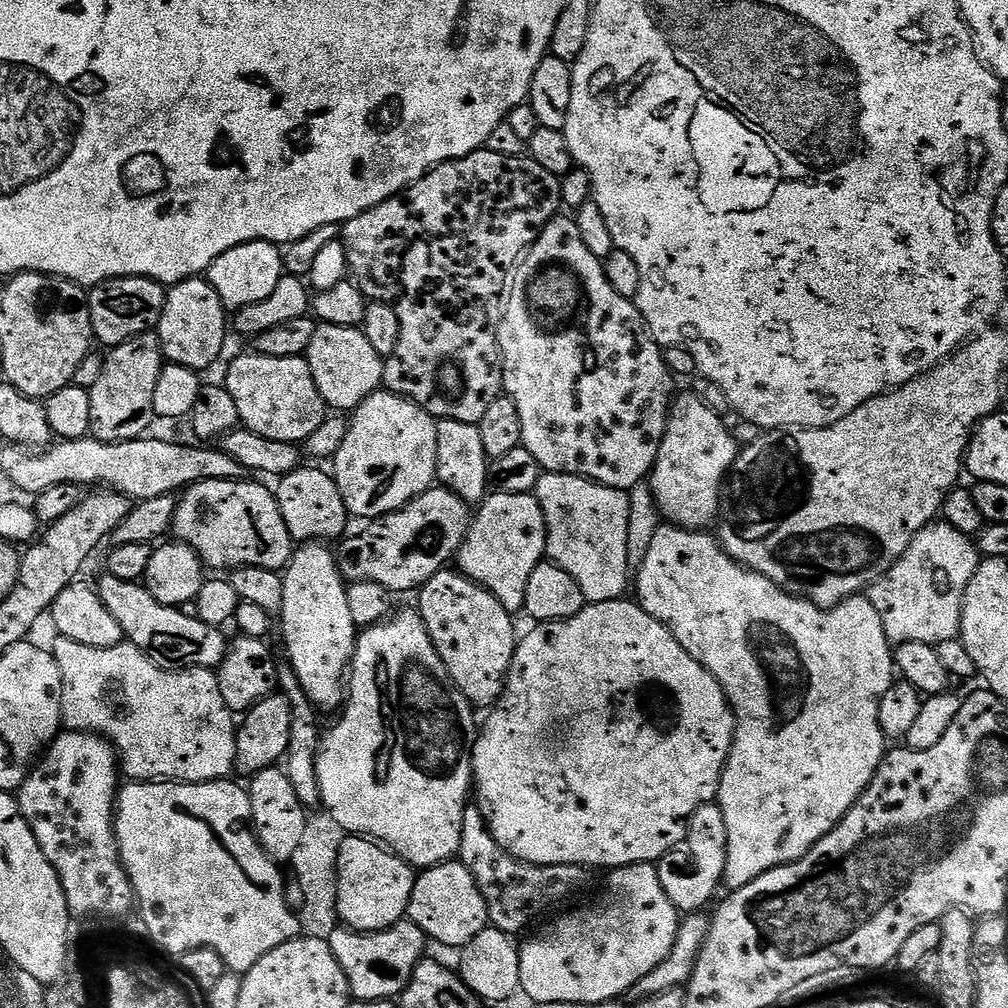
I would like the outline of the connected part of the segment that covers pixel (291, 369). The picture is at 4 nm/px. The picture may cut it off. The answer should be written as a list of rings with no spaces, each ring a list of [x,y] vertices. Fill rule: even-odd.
[[[259,354],[240,356],[228,368],[226,386],[238,406],[243,427],[274,442],[299,445],[310,438],[326,419],[326,405],[304,356],[270,358]]]

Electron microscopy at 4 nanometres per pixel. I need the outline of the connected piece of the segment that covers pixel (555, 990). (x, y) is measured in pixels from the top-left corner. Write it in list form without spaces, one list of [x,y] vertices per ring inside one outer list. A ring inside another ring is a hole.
[[[655,863],[650,864],[631,864],[625,868],[618,868],[607,873],[608,885],[604,888],[604,893],[593,902],[592,908],[580,908],[577,912],[568,912],[565,916],[560,916],[557,920],[552,920],[537,936],[529,935],[525,944],[519,945],[520,949],[520,992],[528,995],[536,1004],[604,1004],[607,1000],[612,1000],[615,996],[623,997],[629,990],[630,986],[634,986],[634,982],[638,982],[638,978],[646,978],[646,974],[650,974],[650,970],[654,970],[654,966],[658,966],[658,962],[662,962],[666,958],[666,954],[670,954],[670,950],[676,941],[676,935],[680,929],[680,921],[682,913],[679,908],[674,906],[674,902],[670,902],[670,898],[666,898],[666,890],[662,890],[662,882],[660,881],[660,870]]]

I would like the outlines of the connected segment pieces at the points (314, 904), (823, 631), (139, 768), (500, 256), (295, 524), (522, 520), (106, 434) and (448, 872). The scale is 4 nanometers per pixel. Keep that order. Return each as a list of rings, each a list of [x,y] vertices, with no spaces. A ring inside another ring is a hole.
[[[319,814],[309,815],[305,822],[302,842],[290,861],[292,874],[287,877],[287,885],[296,892],[294,911],[300,919],[300,931],[310,938],[327,940],[338,926],[336,914],[336,863],[338,850],[345,838],[345,831],[334,822],[331,816]]]
[[[665,523],[654,534],[650,542],[650,550],[642,566],[634,576],[634,592],[638,597],[641,608],[646,610],[658,622],[662,622],[674,634],[674,638],[718,682],[718,686],[728,699],[732,717],[736,720],[736,728],[732,734],[732,745],[728,761],[724,763],[724,772],[720,775],[720,790],[718,803],[722,810],[722,818],[726,818],[726,870],[724,871],[723,887],[735,890],[754,882],[762,874],[774,870],[783,864],[792,864],[800,860],[813,846],[838,822],[842,822],[845,814],[852,809],[854,802],[858,802],[861,794],[872,785],[876,777],[878,766],[884,761],[886,751],[886,737],[878,722],[878,706],[882,702],[882,694],[890,690],[894,683],[894,648],[888,643],[886,630],[882,626],[882,618],[878,610],[870,603],[867,595],[861,594],[843,600],[836,608],[815,608],[814,605],[799,596],[792,596],[783,592],[776,584],[757,572],[749,572],[735,560],[730,559],[720,547],[717,539],[707,536],[704,530],[678,528],[674,524]]]
[[[59,638],[54,642],[51,654],[62,674],[63,727],[69,732],[89,732],[106,737],[129,781],[201,784],[207,780],[225,779],[228,771],[233,771],[237,725],[226,702],[222,702],[213,669],[187,668],[181,672],[169,672],[127,642],[109,648],[95,648]]]
[[[481,150],[472,152],[466,158],[458,158],[440,164],[431,172],[427,172],[418,182],[411,184],[404,192],[398,193],[394,198],[390,198],[362,214],[358,214],[358,218],[354,218],[343,225],[344,260],[348,263],[349,270],[352,271],[353,277],[351,276],[351,279],[369,301],[391,304],[394,314],[398,318],[400,341],[396,347],[394,363],[400,368],[389,367],[387,369],[387,391],[394,392],[397,396],[405,396],[413,404],[416,404],[422,410],[426,410],[437,421],[453,420],[454,422],[479,425],[482,414],[486,414],[488,407],[504,392],[504,369],[500,366],[498,330],[500,329],[500,317],[504,314],[506,293],[510,287],[510,277],[513,275],[514,269],[519,265],[524,253],[538,238],[538,234],[542,234],[542,230],[550,221],[557,219],[559,212],[556,211],[561,211],[562,208],[560,182],[561,177],[550,174],[550,170],[542,170],[542,166],[538,166],[538,162],[534,162],[532,157],[527,154],[507,156],[506,154],[494,154],[487,150]],[[449,362],[459,367],[465,379],[462,391],[455,398],[449,398],[447,395],[440,393],[441,386],[438,379],[440,369]]]
[[[301,466],[290,474],[279,477],[275,485],[274,495],[280,503],[282,522],[286,522],[286,530],[294,542],[332,542],[345,535],[344,527],[350,523],[346,506],[342,502],[342,494],[335,480],[323,467]]]
[[[493,491],[479,505],[478,511],[480,513],[477,516],[475,513],[471,517],[468,533],[458,553],[459,571],[469,580],[482,585],[490,594],[494,594],[494,598],[502,602],[506,611],[513,614],[519,613],[526,602],[526,585],[530,582],[530,574],[534,574],[534,570],[545,559],[548,550],[542,506],[534,494],[506,494]]]
[[[155,331],[143,332],[107,354],[108,357],[103,357],[98,380],[88,389],[91,439],[107,444],[141,439],[156,416],[154,386],[158,386],[158,374],[162,374],[166,363],[160,351],[160,340]]]
[[[459,862],[435,864],[432,868],[425,868],[419,873],[414,882],[414,894],[410,894],[410,906],[407,919],[413,920],[420,927],[429,941],[445,944],[448,948],[462,950],[481,930],[489,927],[488,911],[484,909],[484,901],[468,874],[467,868]]]

